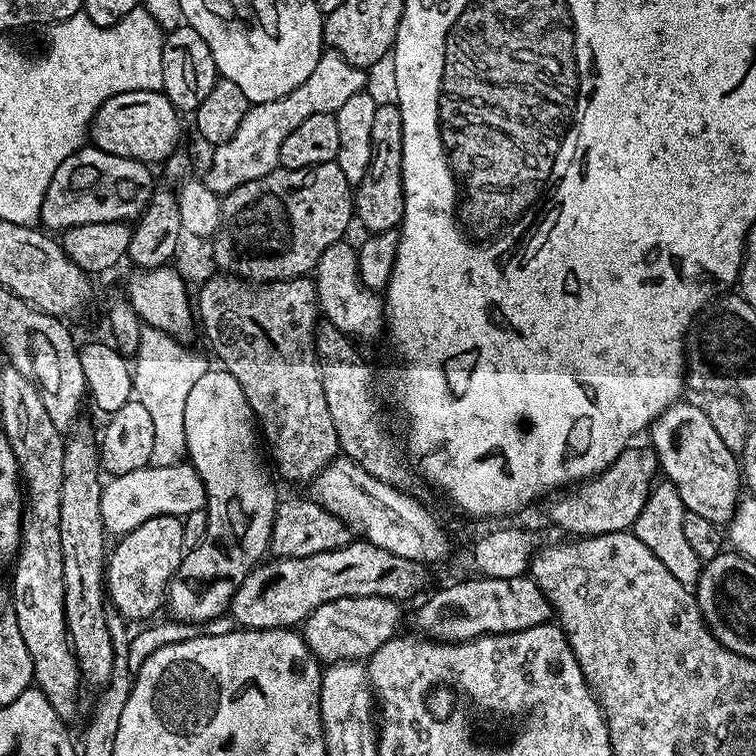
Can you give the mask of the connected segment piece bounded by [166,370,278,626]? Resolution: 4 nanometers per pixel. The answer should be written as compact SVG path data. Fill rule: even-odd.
M209 370L202 374L202 378L198 378L198 382L194 382L194 386L190 386L190 394L186 397L186 456L204 483L208 521L206 538L202 538L196 548L185 551L184 559L168 581L166 608L172 611L170 616L174 621L187 621L192 626L197 626L207 620L218 619L223 612L225 615L229 611L236 588L265 559L269 551L268 542L278 495L272 489L271 478L264 473L256 436L258 440L252 407L250 402L246 402L246 394L242 394L242 386L238 386L238 378L223 370Z

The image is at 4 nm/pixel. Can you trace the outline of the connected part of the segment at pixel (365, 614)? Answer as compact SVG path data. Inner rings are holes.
M385 596L338 598L318 606L304 620L302 635L308 649L325 665L341 662L364 662L376 653L378 646L397 635L400 626L401 601Z

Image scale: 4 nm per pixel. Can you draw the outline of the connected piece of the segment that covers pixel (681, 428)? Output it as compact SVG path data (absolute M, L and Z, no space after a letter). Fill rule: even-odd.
M677 402L672 404L662 415L657 418L652 425L650 425L650 433L652 432L652 441L650 441L650 447L653 452L656 453L656 463L659 471L664 472L666 475L667 483L674 485L678 490L678 498L682 498L685 509L694 514L699 514L702 518L707 518L709 522L724 526L727 525L728 521L736 515L736 505L740 503L742 499L742 464L738 459L737 453L726 450L726 442L722 442L722 438L718 438L717 432L714 431L714 426L710 426L710 418L708 417L707 411L703 407L700 408L696 404L684 404L685 402Z

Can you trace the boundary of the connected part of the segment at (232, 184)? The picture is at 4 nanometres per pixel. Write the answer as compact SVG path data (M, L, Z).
M335 50L325 51L318 66L312 71L310 78L302 82L302 86L290 90L290 94L274 102L262 102L248 107L246 118L242 118L238 130L234 130L234 136L211 149L212 161L209 162L204 176L202 175L203 184L214 193L227 194L246 182L261 180L263 176L273 172L279 165L286 134L290 134L294 126L310 118L310 114L334 114L338 106L344 105L352 95L365 91L364 76L365 69L350 66Z

